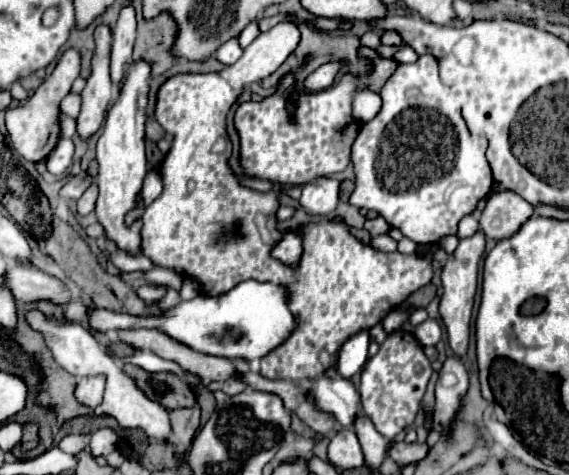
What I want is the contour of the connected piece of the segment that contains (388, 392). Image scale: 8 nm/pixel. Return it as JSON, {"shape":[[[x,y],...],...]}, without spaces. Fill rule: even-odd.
{"shape":[[[404,329],[390,333],[388,339],[380,345],[380,351],[366,361],[360,383],[362,411],[366,417],[370,417],[382,437],[392,439],[400,431],[404,431],[404,427],[410,427],[414,423],[430,375],[432,367],[422,351],[422,345],[412,333]]]}

